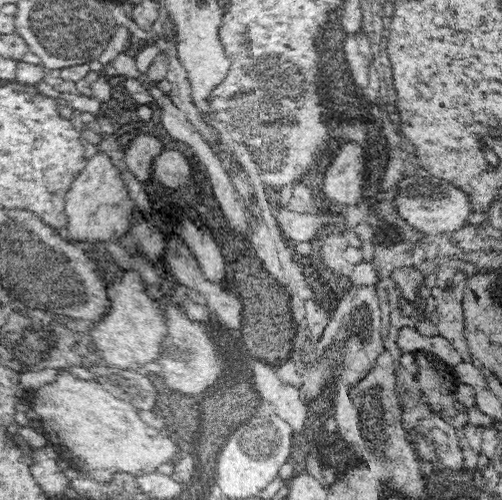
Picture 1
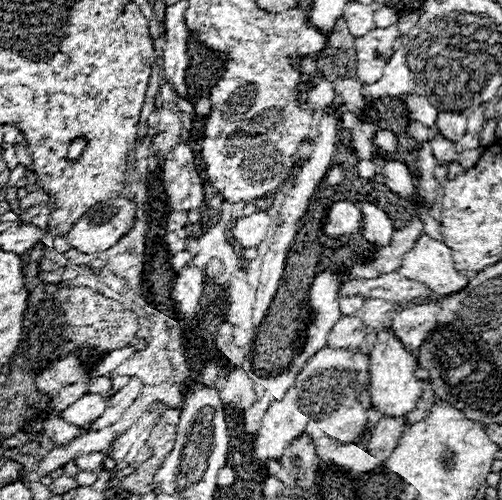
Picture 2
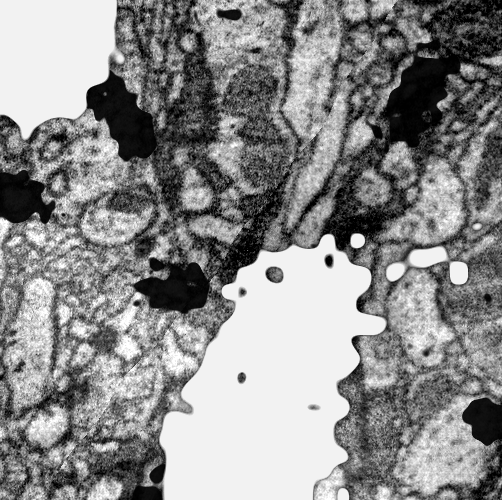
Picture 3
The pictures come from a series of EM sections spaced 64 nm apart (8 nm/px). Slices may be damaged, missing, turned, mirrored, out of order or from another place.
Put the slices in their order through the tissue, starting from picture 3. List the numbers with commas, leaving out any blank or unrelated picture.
3, 1, 2

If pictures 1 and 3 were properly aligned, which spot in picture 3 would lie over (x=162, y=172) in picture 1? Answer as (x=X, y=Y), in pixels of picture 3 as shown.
(x=380, y=191)

